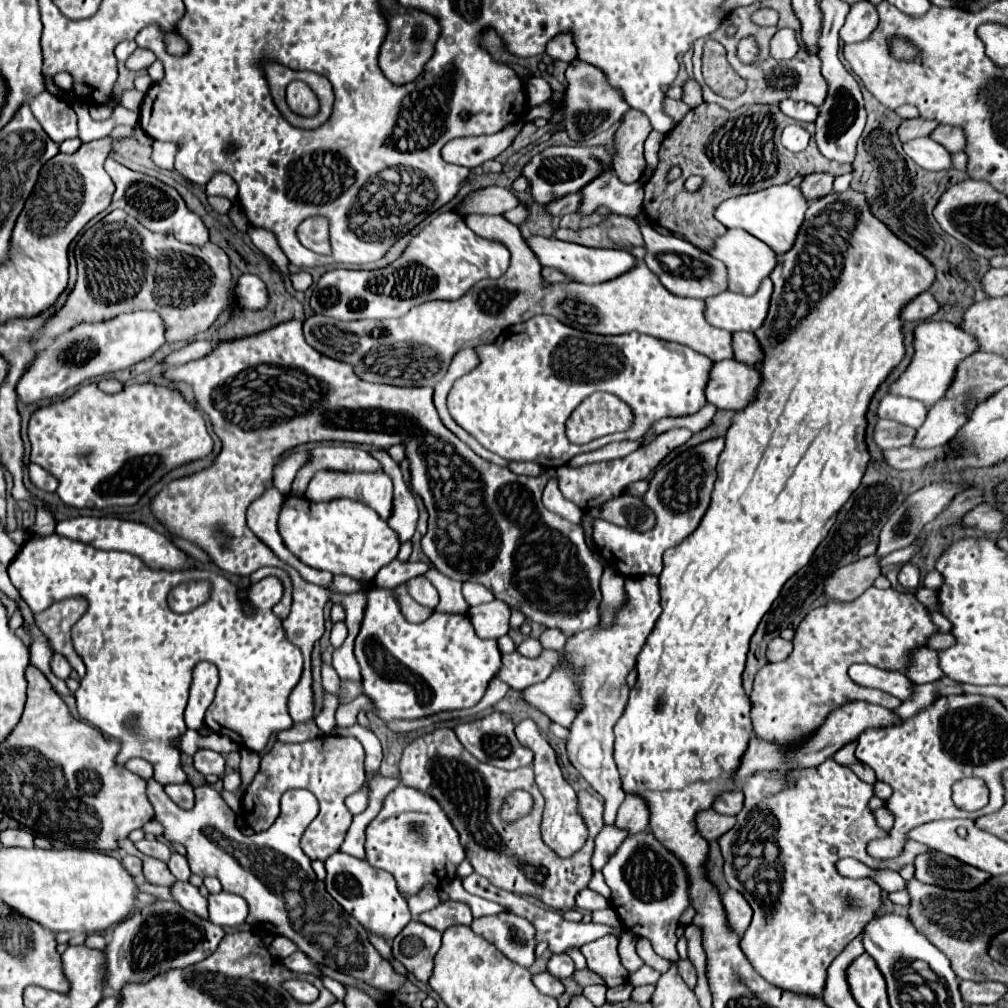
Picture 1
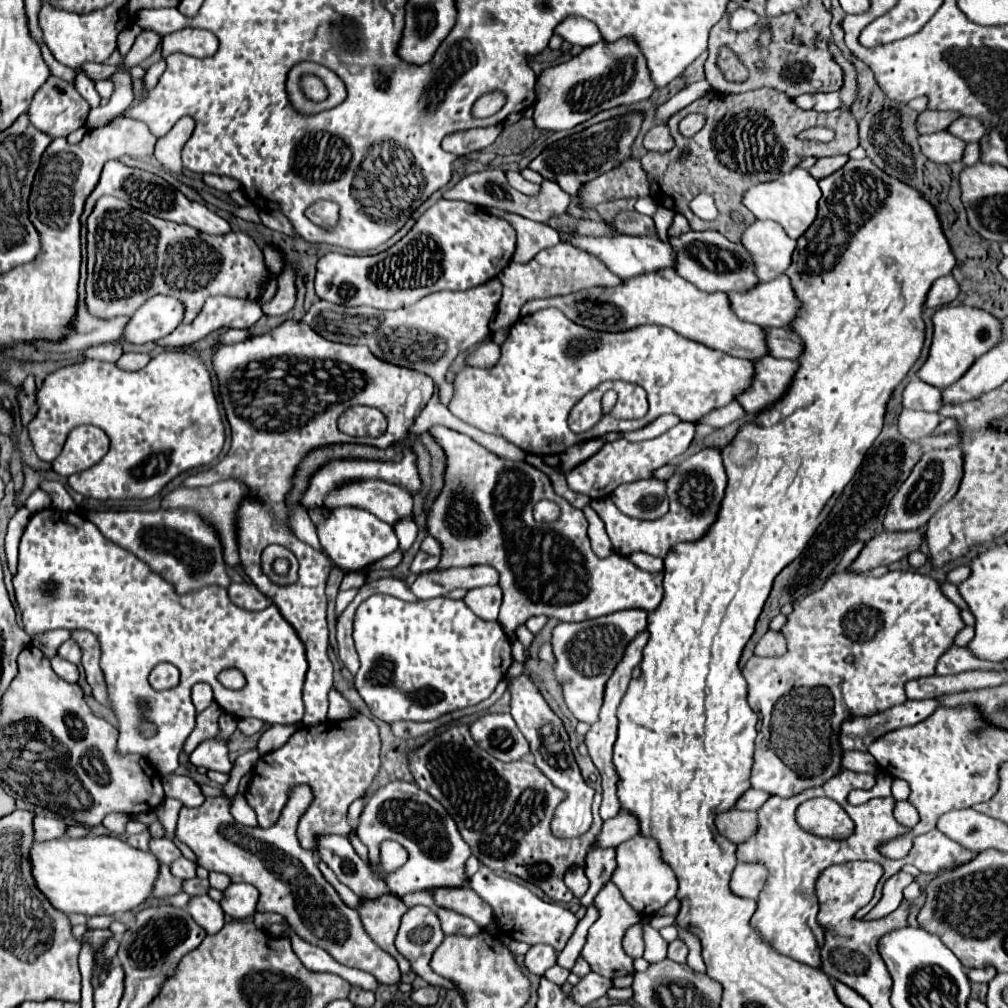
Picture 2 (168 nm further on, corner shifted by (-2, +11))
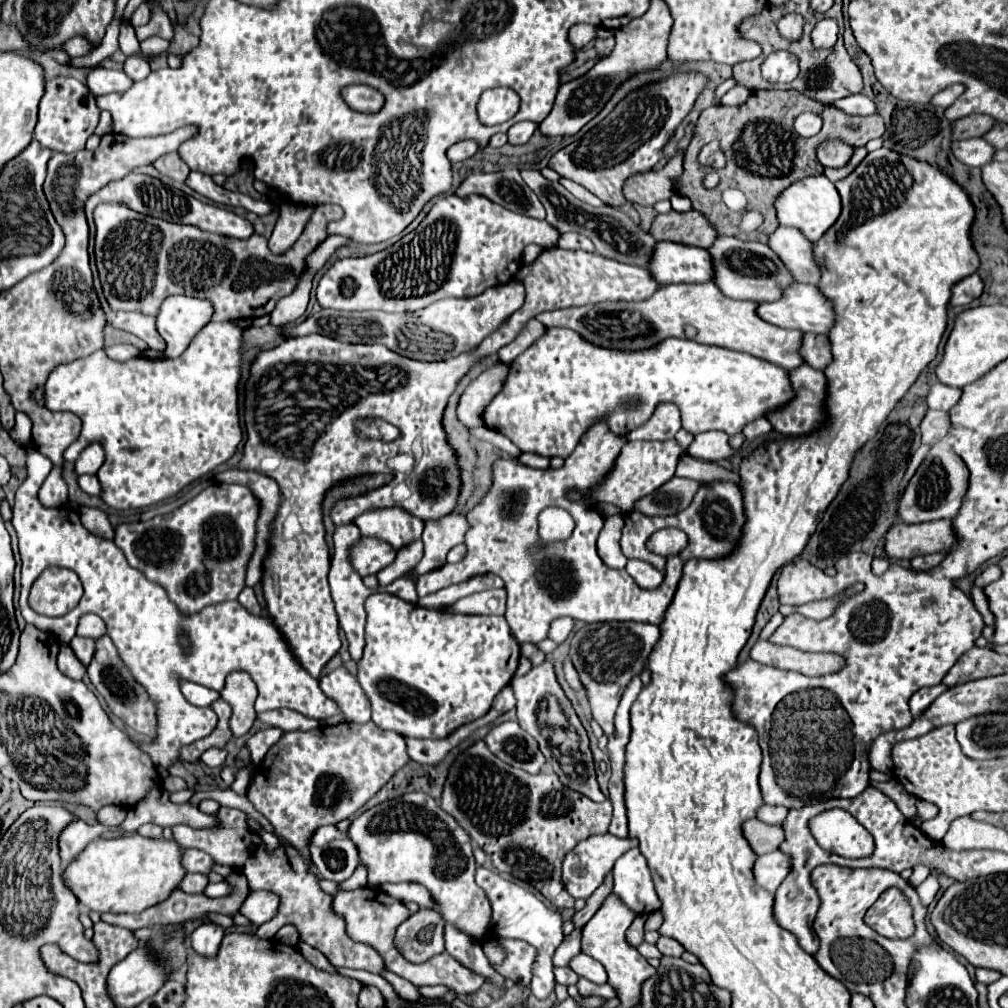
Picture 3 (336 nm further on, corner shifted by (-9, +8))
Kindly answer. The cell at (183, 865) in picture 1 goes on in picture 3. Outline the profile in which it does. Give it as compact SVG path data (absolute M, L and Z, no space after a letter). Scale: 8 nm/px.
M185 874L185 878L181 880L179 888L183 888L189 894L201 894L207 886L207 876L205 874Z

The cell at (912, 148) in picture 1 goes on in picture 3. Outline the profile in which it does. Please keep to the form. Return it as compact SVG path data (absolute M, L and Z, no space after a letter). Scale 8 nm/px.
M969 138L969 140L955 140L951 142L951 152L957 156L959 162L967 166L985 166L991 162L993 156L993 146L989 146L983 138Z

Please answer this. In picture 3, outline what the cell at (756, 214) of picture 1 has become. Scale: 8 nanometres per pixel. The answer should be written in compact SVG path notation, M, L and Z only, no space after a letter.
M823 174L819 176L809 176L799 180L797 184L791 184L785 188L777 198L775 198L775 210L777 210L777 220L779 226L791 226L803 232L807 240L819 240L823 232L837 220L841 212L841 198L833 182L829 182Z

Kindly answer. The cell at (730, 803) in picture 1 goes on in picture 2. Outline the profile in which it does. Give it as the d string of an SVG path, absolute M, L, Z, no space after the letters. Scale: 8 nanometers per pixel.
M748 789L736 803L738 809L744 809L744 811L758 811L766 801L768 801L768 793L764 791L758 791L758 789Z

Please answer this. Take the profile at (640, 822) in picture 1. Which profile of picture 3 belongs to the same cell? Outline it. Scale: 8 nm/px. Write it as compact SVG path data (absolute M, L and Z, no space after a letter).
M599 834L599 836L591 836L587 840L581 840L581 844L577 844L563 860L563 884L567 888L567 892L573 898L583 898L587 900L603 882L603 878L613 870L615 860L625 854L627 850L631 850L633 846L637 846L639 840L633 838L619 838L613 834Z

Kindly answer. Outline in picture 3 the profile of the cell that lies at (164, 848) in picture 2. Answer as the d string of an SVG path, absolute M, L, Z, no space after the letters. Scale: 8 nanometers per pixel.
M185 848L183 852L183 868L187 872L203 872L209 874L211 866L213 866L213 858L201 850L193 850L193 848Z

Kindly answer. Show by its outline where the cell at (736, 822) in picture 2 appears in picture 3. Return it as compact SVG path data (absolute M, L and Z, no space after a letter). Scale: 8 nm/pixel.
M757 818L743 822L743 836L747 838L751 850L757 856L777 850L781 844L781 838L785 838L781 826L771 826L771 824L765 824Z

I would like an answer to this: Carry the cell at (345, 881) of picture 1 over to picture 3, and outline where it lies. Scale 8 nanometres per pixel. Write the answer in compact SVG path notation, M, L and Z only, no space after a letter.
M323 826L313 834L309 852L317 874L325 880L343 882L351 878L359 866L357 846L345 832L339 832L335 826Z

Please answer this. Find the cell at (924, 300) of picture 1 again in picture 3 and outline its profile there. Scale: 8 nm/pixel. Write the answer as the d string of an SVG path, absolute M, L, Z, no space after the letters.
M977 274L967 276L965 280L959 280L957 284L951 286L951 298L949 298L949 306L965 306L971 300L979 298L983 290L981 278Z

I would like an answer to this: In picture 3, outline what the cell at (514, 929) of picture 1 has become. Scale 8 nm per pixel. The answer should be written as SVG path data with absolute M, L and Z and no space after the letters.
M385 884L381 886L389 896L401 900L401 902L417 902L421 908L437 908L437 902L433 900L431 892L421 884Z

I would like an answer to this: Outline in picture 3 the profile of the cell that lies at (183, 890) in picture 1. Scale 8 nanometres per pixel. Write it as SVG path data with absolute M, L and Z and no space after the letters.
M203 922L197 926L197 930L191 934L191 946L197 954L203 956L215 956L219 950L219 944L225 936L225 928L217 926L213 922Z

